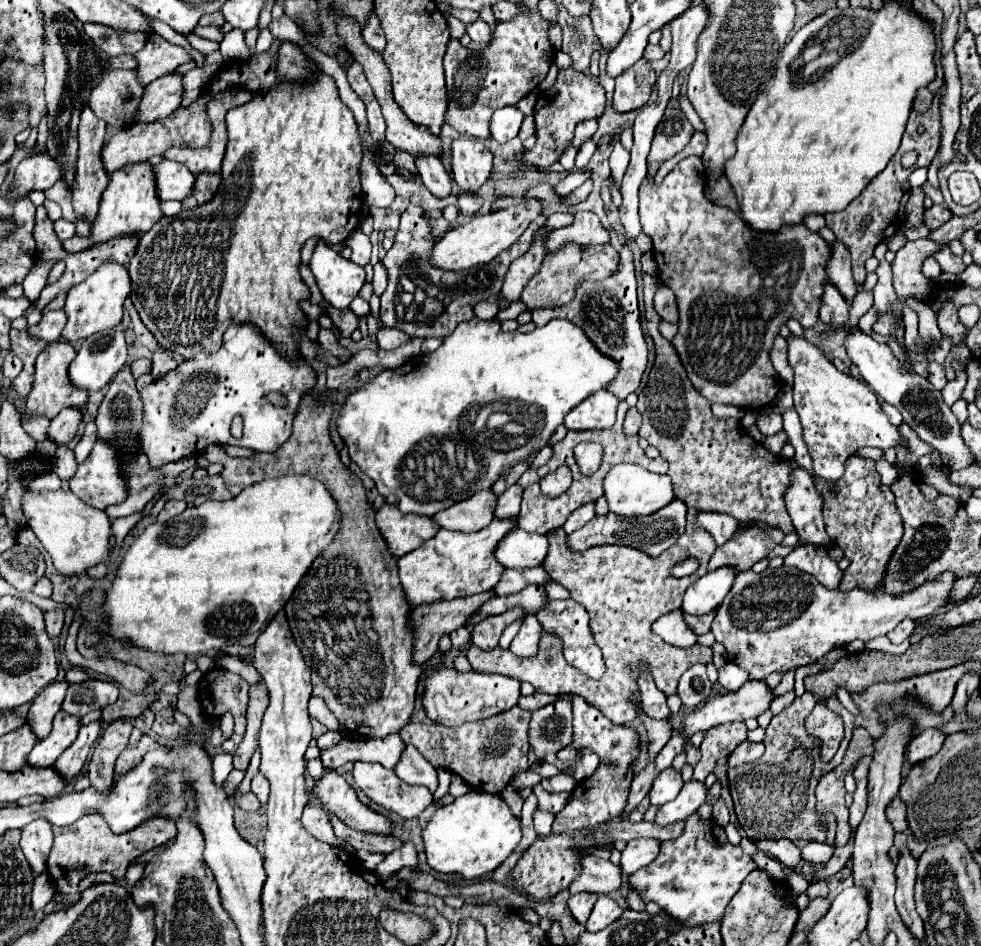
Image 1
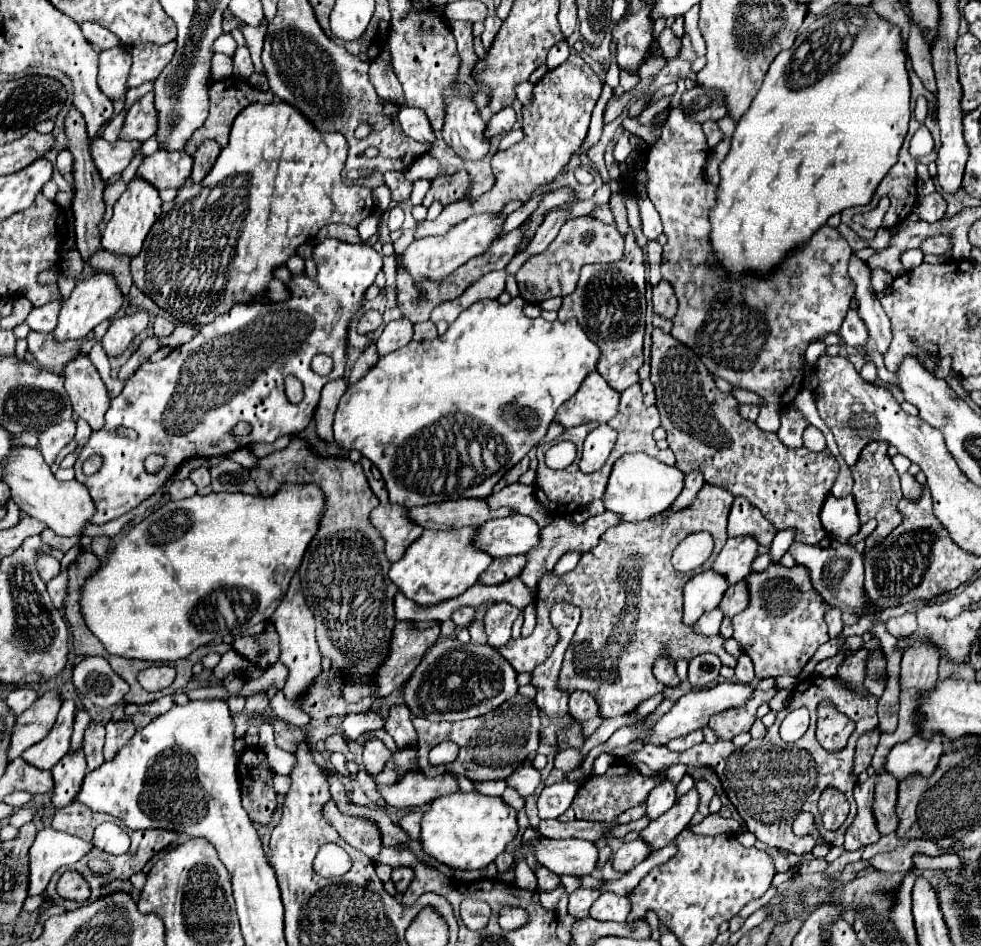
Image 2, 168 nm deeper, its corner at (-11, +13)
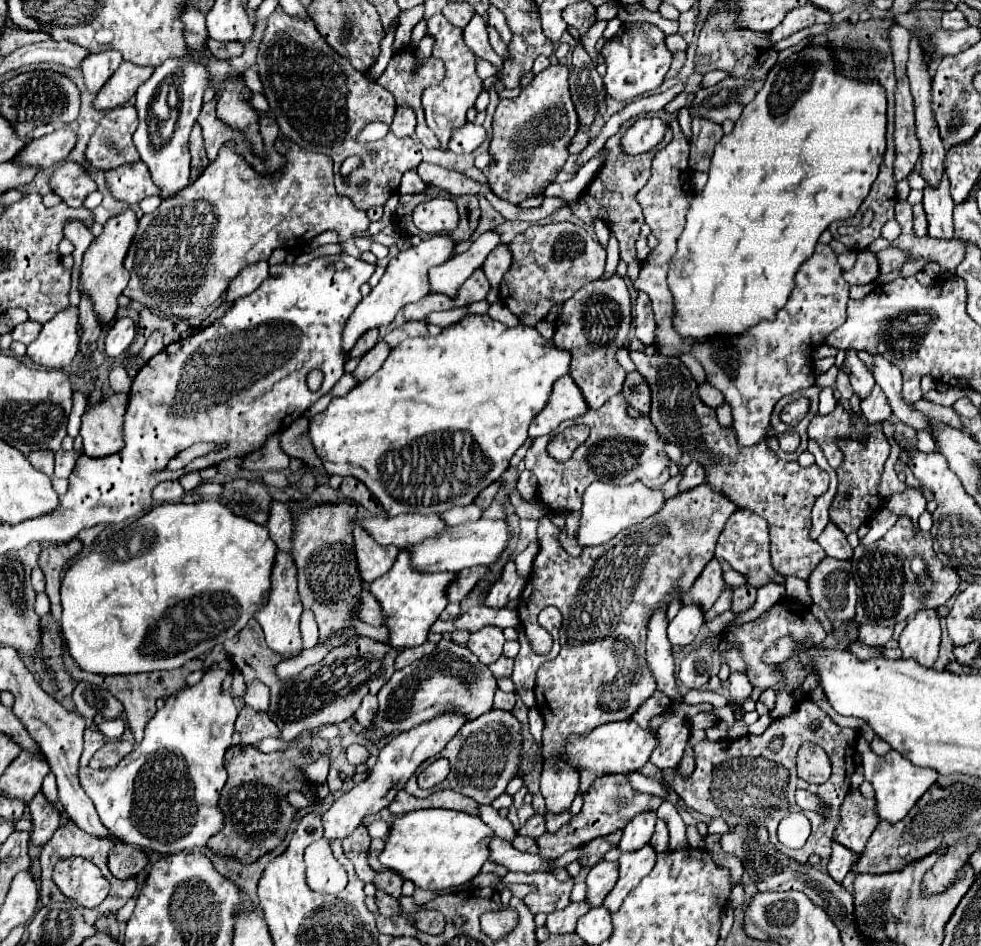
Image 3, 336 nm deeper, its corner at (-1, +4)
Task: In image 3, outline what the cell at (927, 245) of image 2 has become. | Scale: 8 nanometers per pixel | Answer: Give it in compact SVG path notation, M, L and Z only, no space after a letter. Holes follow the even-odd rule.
M892 246L892 248L886 248L886 250L878 252L878 260L880 260L882 274L888 274L888 272L894 272L894 270L902 268L906 262L910 262L910 254Z

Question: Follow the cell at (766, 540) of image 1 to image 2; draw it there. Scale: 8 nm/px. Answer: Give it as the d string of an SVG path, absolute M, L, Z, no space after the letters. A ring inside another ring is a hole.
M730 537L716 557L712 569L726 577L728 585L734 585L750 575L750 565L754 561L758 543L752 537Z

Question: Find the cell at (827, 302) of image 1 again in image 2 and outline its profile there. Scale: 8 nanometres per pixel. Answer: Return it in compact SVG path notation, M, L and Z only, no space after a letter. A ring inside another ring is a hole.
M850 309L844 323L842 323L842 329L840 329L840 339L846 343L846 345L852 345L852 347L860 347L864 353L868 353L868 331L864 327L864 323L860 321L858 317L858 311L856 309Z

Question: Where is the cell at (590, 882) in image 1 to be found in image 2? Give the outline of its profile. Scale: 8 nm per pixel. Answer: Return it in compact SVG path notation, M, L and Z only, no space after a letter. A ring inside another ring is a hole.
M540 839L534 845L536 861L556 875L590 875L596 869L598 847L584 839Z

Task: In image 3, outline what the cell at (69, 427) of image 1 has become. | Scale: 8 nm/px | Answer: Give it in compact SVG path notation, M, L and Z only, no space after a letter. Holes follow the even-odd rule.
M36 450L28 454L28 460L34 464L34 468L38 468L40 472L52 476L54 470L54 452L52 450Z

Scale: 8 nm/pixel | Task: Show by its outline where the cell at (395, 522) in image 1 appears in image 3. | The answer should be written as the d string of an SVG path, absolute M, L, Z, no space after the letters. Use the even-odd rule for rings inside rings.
M360 526L354 528L354 542L356 542L356 556L358 556L362 578L368 582L374 582L376 578L380 578L394 564L400 552L400 548L394 548L394 546L380 546Z

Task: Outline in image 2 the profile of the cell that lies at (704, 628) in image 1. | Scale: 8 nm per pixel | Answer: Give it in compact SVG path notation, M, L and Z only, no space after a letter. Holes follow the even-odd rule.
M740 581L736 585L730 585L724 593L724 599L720 601L720 609L726 617L734 617L736 613L744 611L748 605L748 585L746 581Z

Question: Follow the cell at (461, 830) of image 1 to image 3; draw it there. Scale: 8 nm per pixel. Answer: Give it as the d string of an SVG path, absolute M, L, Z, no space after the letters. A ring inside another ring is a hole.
M442 808L414 810L394 820L380 862L420 888L442 890L470 882L480 872L482 864L490 858L492 838L494 830L478 816Z

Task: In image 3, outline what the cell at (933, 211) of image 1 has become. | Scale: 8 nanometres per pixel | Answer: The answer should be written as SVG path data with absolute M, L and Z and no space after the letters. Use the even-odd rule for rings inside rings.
M922 204L914 206L914 232L916 236L926 236L928 232L928 220L926 220L926 212Z

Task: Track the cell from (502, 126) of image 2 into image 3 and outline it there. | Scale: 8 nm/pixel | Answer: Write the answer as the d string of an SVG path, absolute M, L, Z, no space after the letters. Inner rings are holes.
M468 122L466 126L458 128L458 132L454 132L454 136L450 138L450 150L454 154L472 154L484 140L486 140L488 132L484 126Z

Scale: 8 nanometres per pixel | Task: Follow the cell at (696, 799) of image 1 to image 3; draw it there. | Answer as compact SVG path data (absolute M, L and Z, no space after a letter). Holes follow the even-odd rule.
M648 842L634 852L624 852L620 856L618 864L620 864L620 878L618 878L614 890L604 898L604 906L610 912L616 912L620 908L622 900L628 896L628 892L632 888L636 888L640 884L640 880L652 872L652 868L656 864L656 850Z

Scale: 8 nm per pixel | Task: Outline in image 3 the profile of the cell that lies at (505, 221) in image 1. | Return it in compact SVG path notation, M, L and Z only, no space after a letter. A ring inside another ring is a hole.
M434 234L428 240L422 240L418 246L412 246L408 250L398 252L396 258L390 260L384 276L380 278L380 282L372 288L372 292L368 296L362 298L362 302L358 304L358 308L354 310L354 314L350 316L348 324L346 324L346 334L342 338L344 342L344 352L350 352L350 348L356 344L356 340L370 328L378 328L384 324L390 324L396 316L396 312L410 304L410 302L418 302L420 298L424 298L430 292L430 278L428 278L428 270L432 266L440 266L444 262L448 262L456 252L456 242L448 236L448 234Z

